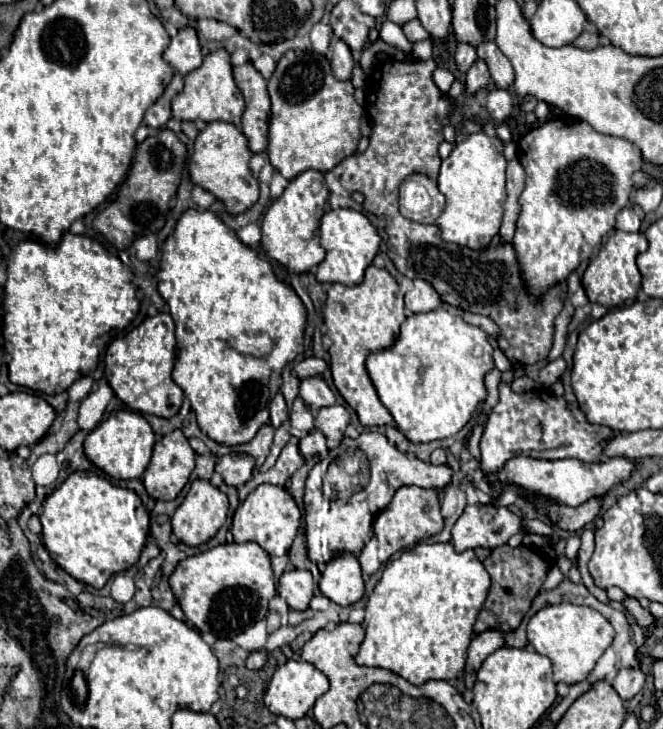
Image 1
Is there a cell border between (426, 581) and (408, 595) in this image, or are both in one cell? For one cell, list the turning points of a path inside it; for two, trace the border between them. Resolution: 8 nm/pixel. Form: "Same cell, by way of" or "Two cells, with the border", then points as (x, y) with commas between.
Same cell, by way of (414, 583)

